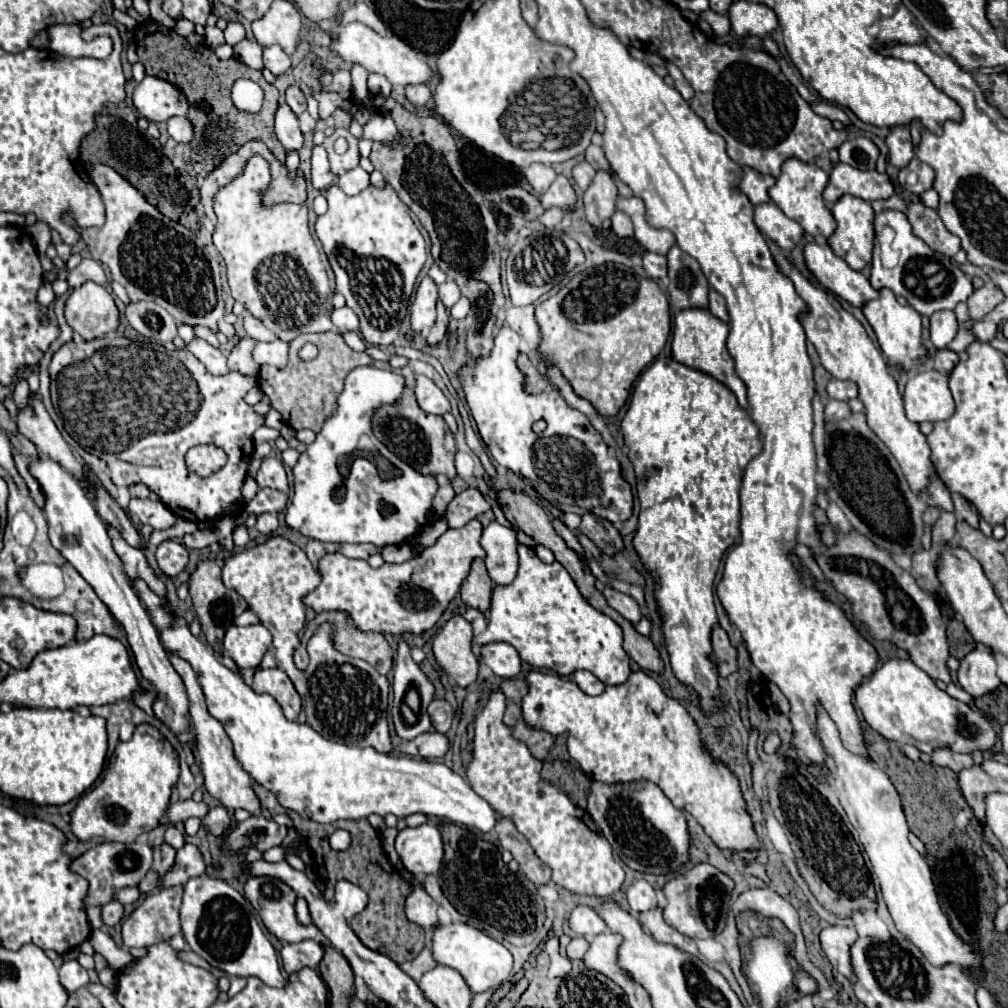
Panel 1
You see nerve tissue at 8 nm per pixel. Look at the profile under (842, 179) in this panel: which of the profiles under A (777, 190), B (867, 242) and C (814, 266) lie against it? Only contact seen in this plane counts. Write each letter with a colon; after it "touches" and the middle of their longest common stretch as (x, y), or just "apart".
A: touches (824, 189)
B: touches (851, 195)
C: apart

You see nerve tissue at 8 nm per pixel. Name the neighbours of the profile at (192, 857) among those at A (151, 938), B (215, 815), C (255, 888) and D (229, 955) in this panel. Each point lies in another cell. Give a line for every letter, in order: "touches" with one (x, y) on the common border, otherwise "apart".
A: touches (171, 885)
B: apart
C: apart
D: touches (191, 878)

